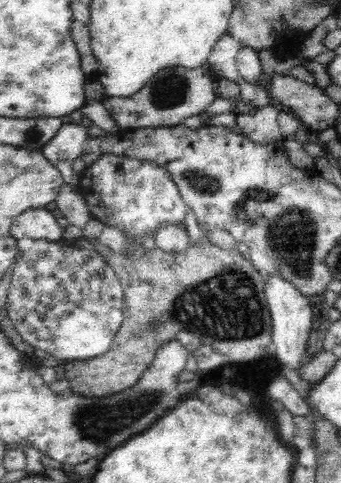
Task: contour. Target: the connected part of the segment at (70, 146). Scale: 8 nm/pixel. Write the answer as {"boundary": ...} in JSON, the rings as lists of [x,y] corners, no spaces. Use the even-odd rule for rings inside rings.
{"boundary":[[[68,122],[68,124],[63,124],[56,137],[41,148],[41,151],[47,156],[47,160],[61,170],[64,182],[75,188],[80,182],[80,178],[72,170],[72,161],[83,154],[84,142],[89,137],[87,127],[84,123]]]}

